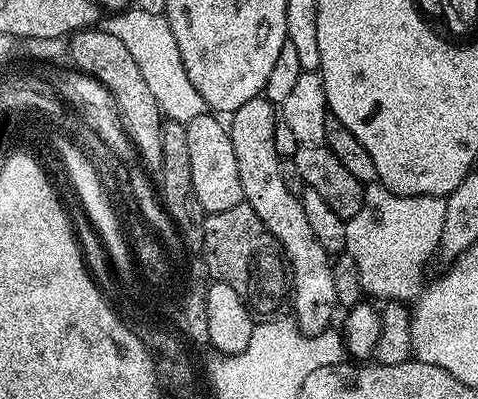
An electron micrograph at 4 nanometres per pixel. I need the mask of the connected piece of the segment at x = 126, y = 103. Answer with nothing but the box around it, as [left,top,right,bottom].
[67,27,162,170]

